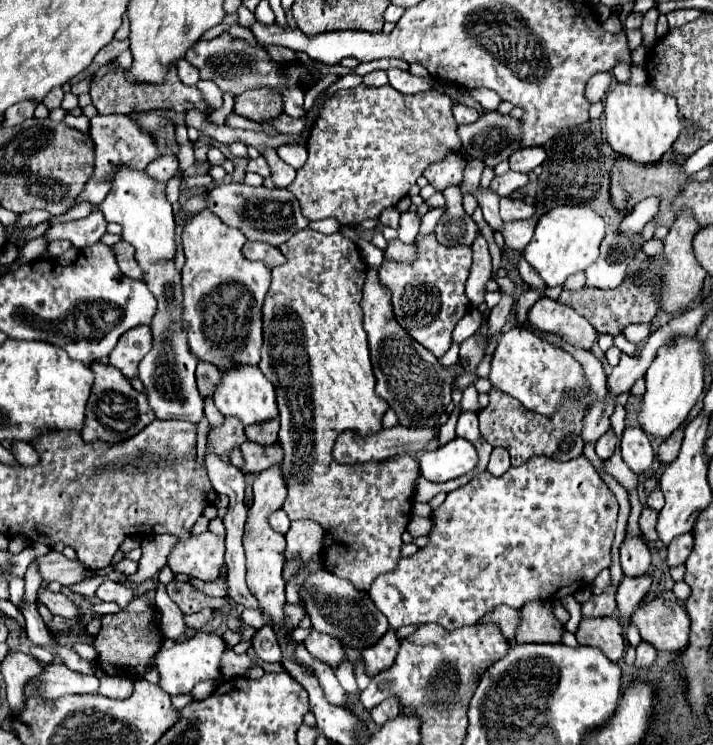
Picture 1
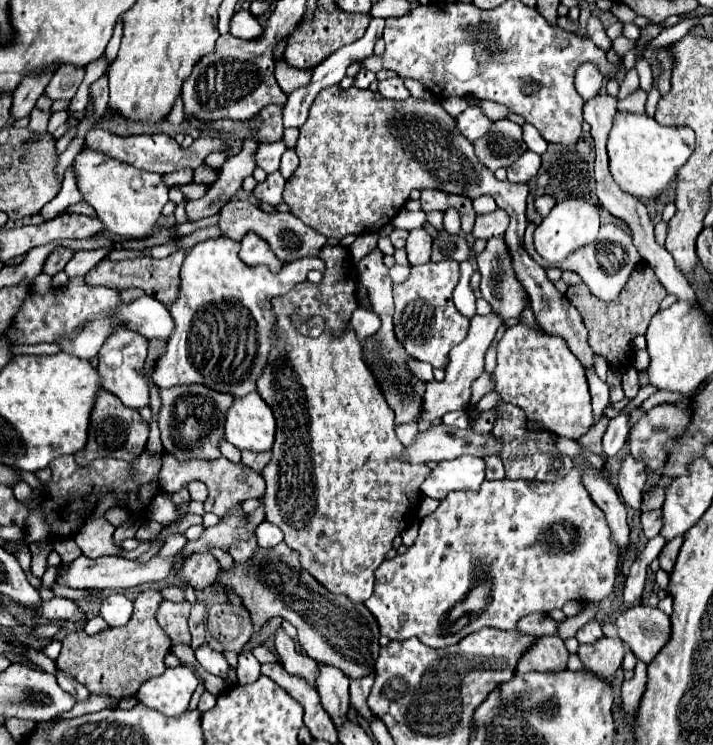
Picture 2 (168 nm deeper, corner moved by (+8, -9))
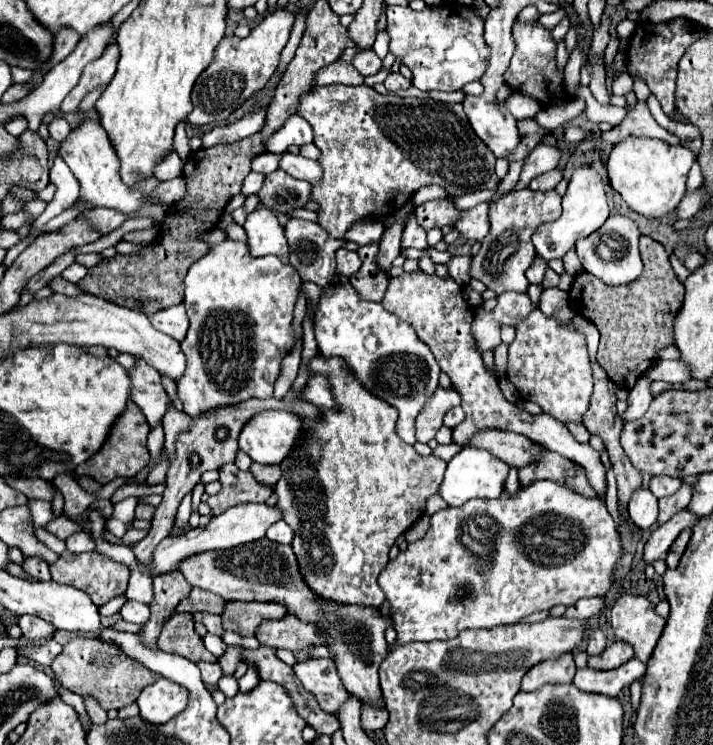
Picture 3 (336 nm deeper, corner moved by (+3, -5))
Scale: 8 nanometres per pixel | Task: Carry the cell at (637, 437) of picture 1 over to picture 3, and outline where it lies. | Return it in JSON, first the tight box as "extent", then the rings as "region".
{"extent":[630,487,658,529],"region":[[[640,487],[630,501],[630,517],[642,529],[650,529],[658,521],[658,499],[652,495],[650,489]]]}

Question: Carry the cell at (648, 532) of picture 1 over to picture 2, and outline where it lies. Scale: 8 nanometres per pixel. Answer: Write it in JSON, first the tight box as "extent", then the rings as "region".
{"extent":[641,509,663,539],"region":[[[661,509],[659,511],[649,511],[649,513],[641,513],[641,527],[647,539],[653,539],[655,535],[659,535],[663,525],[663,517],[661,517]]]}

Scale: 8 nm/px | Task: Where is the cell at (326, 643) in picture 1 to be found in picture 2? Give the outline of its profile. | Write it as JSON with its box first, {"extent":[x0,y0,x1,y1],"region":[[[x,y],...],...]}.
{"extent":[317,663,349,725],"region":[[[317,663],[317,691],[335,725],[343,721],[349,711],[349,677],[333,665]]]}

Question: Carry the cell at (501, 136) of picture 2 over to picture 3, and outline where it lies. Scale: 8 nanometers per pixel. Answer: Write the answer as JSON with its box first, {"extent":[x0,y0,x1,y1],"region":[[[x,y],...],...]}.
{"extent":[508,119,550,161],"region":[[[524,119],[518,125],[520,125],[520,145],[516,147],[516,153],[512,153],[512,157],[508,157],[508,161],[520,161],[520,159],[528,157],[528,153],[538,143],[542,143],[542,139],[546,135],[550,135],[550,131],[540,127],[534,119]]]}

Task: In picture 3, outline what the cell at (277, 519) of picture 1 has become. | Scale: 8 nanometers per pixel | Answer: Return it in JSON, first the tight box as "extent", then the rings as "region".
{"extent":[266,521,294,543],"region":[[[278,521],[276,525],[272,525],[266,533],[266,537],[270,541],[276,541],[276,543],[292,543],[294,539],[294,531],[288,527],[286,521]]]}

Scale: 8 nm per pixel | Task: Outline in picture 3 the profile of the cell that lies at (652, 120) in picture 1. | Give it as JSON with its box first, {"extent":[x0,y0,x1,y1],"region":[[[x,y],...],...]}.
{"extent":[608,137,694,219],"region":[[[626,137],[620,141],[608,159],[608,175],[612,187],[620,193],[626,205],[644,215],[646,219],[660,219],[672,213],[686,193],[688,171],[694,163],[694,155],[684,145],[666,145],[658,139]]]}

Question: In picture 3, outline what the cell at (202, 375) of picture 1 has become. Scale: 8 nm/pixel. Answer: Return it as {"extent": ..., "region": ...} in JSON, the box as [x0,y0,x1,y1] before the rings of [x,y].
{"extent":[132,397,320,565],"region":[[[274,397],[270,399],[252,399],[252,401],[244,401],[244,405],[232,405],[232,409],[216,409],[216,413],[208,413],[204,417],[196,417],[196,421],[192,421],[192,417],[188,417],[182,411],[176,411],[174,407],[168,409],[168,413],[164,415],[162,427],[164,427],[164,453],[168,455],[168,477],[166,477],[166,491],[162,493],[162,503],[156,509],[156,515],[152,519],[152,529],[148,531],[148,535],[132,545],[132,551],[136,555],[136,559],[144,565],[152,563],[152,553],[156,549],[156,545],[168,535],[168,527],[174,523],[178,505],[182,501],[182,497],[186,493],[190,493],[194,489],[194,485],[198,483],[200,475],[204,471],[212,471],[212,469],[222,469],[228,463],[234,463],[236,453],[238,453],[238,435],[240,429],[258,413],[266,411],[266,409],[282,409],[282,411],[292,411],[300,417],[306,419],[316,419],[320,417],[320,409],[306,403],[308,409],[300,409],[300,403],[296,401],[294,405],[288,405],[284,401],[278,401]]]}

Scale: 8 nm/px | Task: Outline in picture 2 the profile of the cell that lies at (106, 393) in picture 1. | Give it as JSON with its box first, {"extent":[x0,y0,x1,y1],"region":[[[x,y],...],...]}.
{"extent":[75,389,149,465],"region":[[[101,389],[95,397],[95,405],[91,411],[87,445],[75,453],[75,461],[79,465],[89,465],[97,457],[115,457],[115,459],[133,461],[145,449],[147,437],[149,437],[149,423],[139,415],[139,411],[125,407],[119,401],[119,397]]]}

